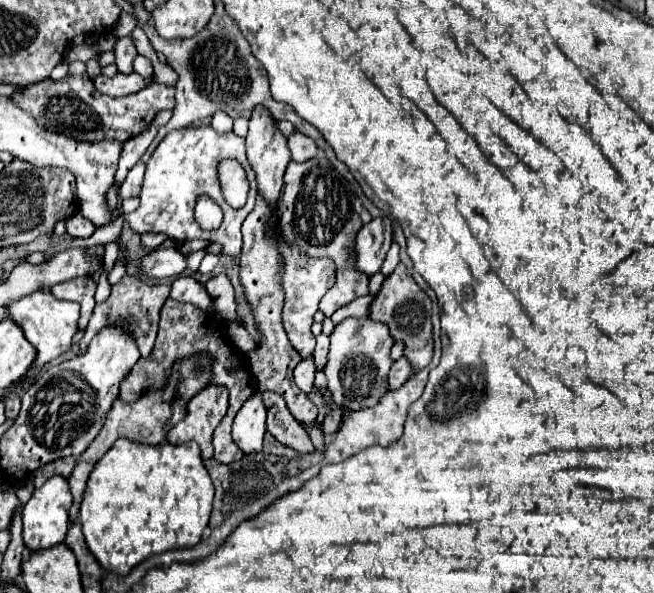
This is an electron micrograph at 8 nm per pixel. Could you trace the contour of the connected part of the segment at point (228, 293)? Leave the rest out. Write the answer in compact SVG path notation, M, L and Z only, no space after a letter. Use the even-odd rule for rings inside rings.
M224 273L214 275L208 283L206 289L214 301L216 311L224 317L224 319L234 319L237 323L242 324L241 319L236 314L236 303L234 303L234 289L230 279Z

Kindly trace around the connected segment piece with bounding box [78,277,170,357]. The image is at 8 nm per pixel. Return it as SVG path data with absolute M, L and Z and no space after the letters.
M126 277L126 279L120 279L116 285L112 285L112 293L110 297L96 305L94 307L94 313L92 313L92 319L86 327L86 333L84 337L80 339L80 351L86 351L90 339L106 325L110 323L116 323L118 319L124 321L124 327L128 331L132 331L136 335L136 343L138 343L138 349L140 349L140 355L142 357L148 357L152 347L154 347L154 339L156 339L156 331L158 331L158 319L160 319L160 311L162 311L162 305L164 301L168 299L168 293L170 293L170 285L166 283L150 283L150 281L144 281L140 277Z

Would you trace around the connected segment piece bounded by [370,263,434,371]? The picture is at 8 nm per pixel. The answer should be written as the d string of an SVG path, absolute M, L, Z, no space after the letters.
M400 263L390 277L386 277L382 289L378 291L376 299L372 301L372 315L370 319L388 323L390 335L406 343L404 355L410 359L414 371L424 369L432 361L434 343L432 343L432 323L430 323L430 297L418 287L412 275L406 271L406 265Z

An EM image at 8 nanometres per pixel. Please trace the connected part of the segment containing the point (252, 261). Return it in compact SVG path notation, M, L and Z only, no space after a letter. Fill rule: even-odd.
M258 193L256 197L256 205L252 209L252 213L246 217L244 225L242 225L242 237L244 237L244 247L242 247L242 255L240 255L240 283L244 287L244 295L246 301L252 309L258 333L262 337L262 341L258 343L256 349L248 351L248 363L250 363L250 371L252 377L258 385L260 391L274 391L280 393L290 409L290 413L302 421L302 423L312 423L316 421L318 409L314 407L314 403L308 399L306 393L302 393L298 389L298 385L294 383L294 367L300 363L300 353L292 347L292 343L286 337L286 331L282 327L282 303L284 303L284 289L282 289L282 255L278 253L278 239L276 233L270 229L270 219L276 215L276 209Z

